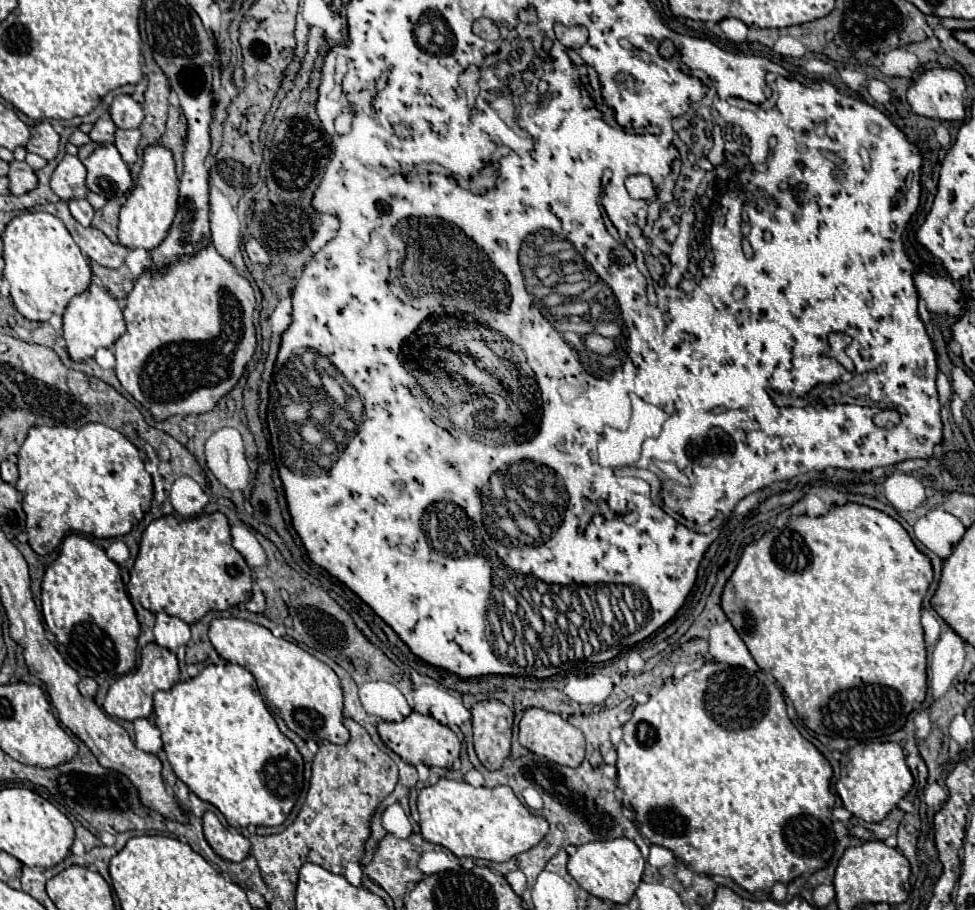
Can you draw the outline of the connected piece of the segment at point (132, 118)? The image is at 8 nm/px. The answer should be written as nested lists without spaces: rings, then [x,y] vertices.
[[[116,96],[110,106],[110,116],[116,128],[138,128],[144,118],[144,112],[142,106],[132,100],[132,96]]]

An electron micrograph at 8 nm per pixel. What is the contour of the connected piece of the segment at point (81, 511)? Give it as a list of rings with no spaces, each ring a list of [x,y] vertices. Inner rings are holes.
[[[84,424],[80,428],[34,426],[18,452],[20,478],[16,490],[24,494],[28,544],[40,556],[56,550],[70,532],[92,534],[96,538],[116,538],[128,534],[148,512],[152,502],[152,478],[144,470],[138,448],[118,430],[104,424]]]

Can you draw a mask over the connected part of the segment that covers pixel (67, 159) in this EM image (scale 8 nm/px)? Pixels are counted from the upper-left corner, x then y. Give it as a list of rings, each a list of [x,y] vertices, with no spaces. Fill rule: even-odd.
[[[66,154],[50,178],[50,188],[60,196],[60,200],[72,200],[72,198],[84,198],[88,188],[84,184],[86,168],[76,158]]]

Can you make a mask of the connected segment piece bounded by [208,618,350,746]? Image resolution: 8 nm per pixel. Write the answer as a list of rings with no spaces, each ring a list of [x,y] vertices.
[[[240,618],[214,620],[208,636],[224,660],[246,668],[256,678],[268,708],[302,740],[314,740],[316,744],[332,742],[338,746],[344,746],[350,740],[350,734],[342,724],[342,688],[328,664],[302,650],[298,644],[276,638],[268,628]]]

